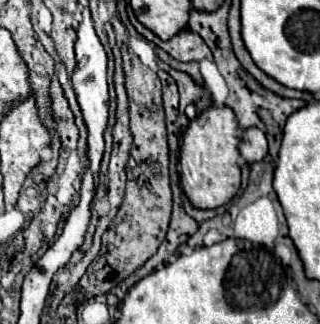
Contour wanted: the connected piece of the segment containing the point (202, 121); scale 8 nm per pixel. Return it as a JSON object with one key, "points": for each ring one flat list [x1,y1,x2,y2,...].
{"points":[[211,106,191,120,181,146,181,186,195,208,219,208,239,192,239,136,241,128,229,106]]}

